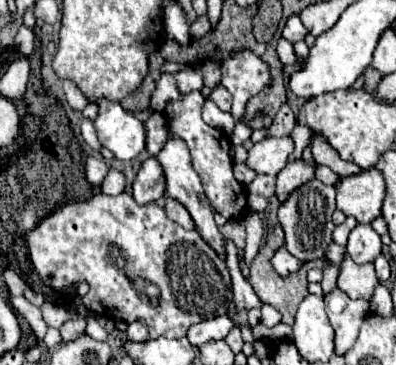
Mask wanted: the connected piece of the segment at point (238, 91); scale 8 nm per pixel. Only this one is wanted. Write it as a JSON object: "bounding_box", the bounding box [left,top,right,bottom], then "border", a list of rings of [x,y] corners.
{"bounding_box":[222,50,270,144],"border":[[[238,50],[222,62],[222,86],[234,96],[232,116],[236,118],[236,128],[232,132],[232,142],[242,144],[250,138],[252,130],[240,122],[248,98],[258,94],[270,82],[270,68],[252,50]]]}

